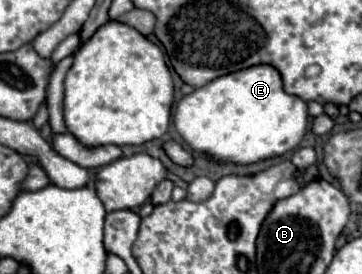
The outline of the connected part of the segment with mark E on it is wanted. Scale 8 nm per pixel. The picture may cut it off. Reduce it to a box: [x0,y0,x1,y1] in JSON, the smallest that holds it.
[174,65,306,165]

